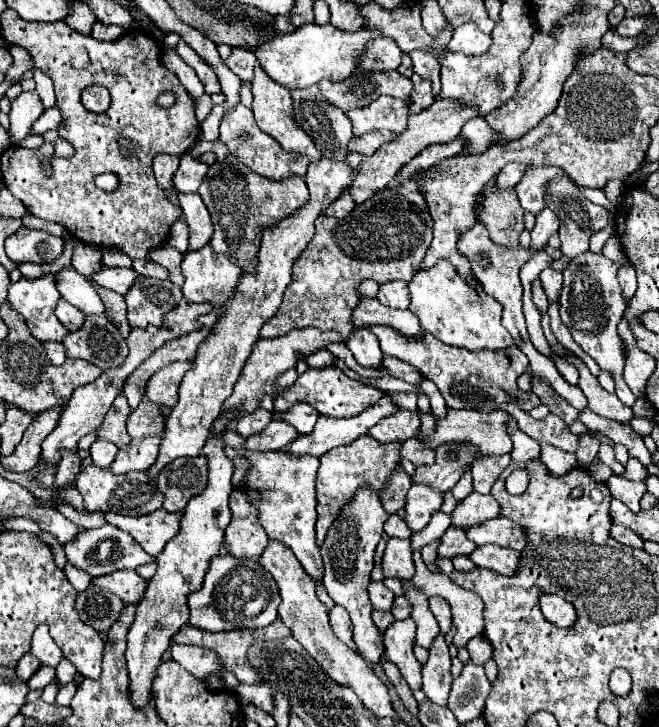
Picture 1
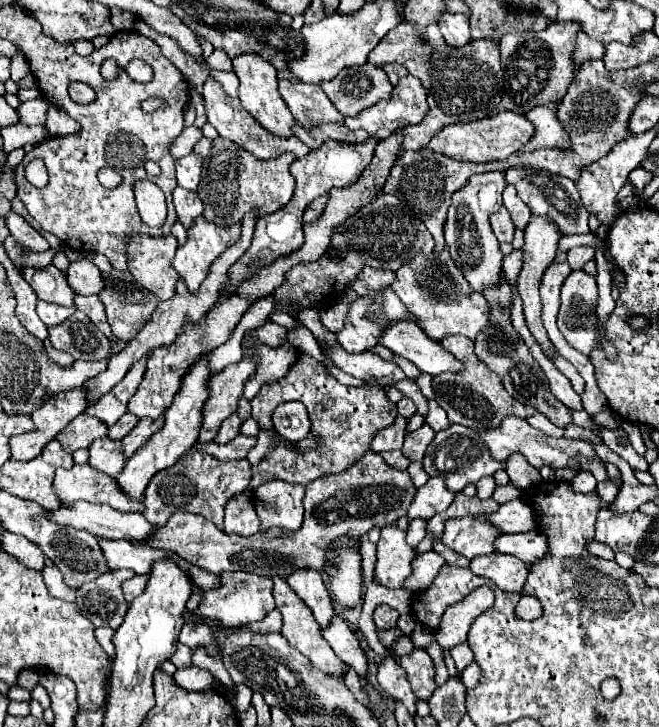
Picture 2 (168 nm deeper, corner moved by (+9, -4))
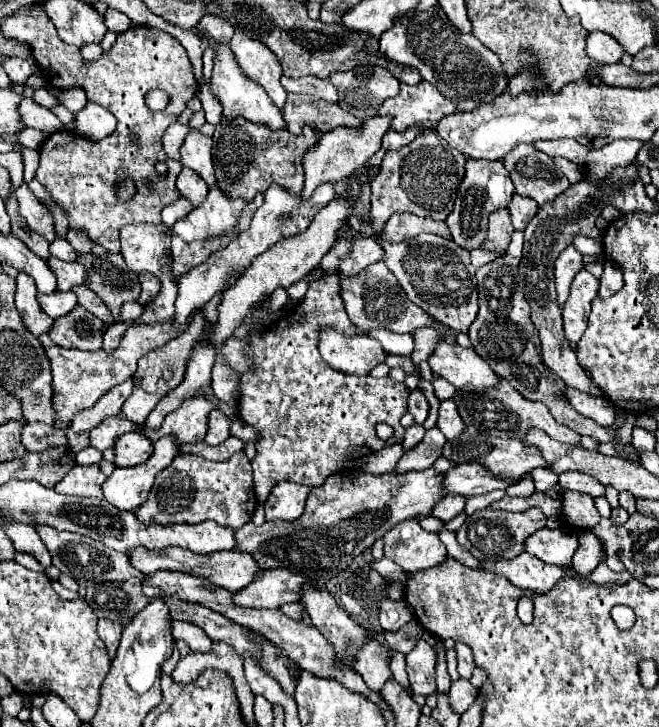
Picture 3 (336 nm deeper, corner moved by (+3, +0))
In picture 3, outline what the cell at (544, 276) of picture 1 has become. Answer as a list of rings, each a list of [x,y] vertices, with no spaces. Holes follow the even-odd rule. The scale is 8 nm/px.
[[[571,245],[557,257],[555,261],[555,285],[557,285],[557,303],[563,309],[563,303],[567,301],[569,287],[573,277],[583,269],[583,257],[577,249]]]

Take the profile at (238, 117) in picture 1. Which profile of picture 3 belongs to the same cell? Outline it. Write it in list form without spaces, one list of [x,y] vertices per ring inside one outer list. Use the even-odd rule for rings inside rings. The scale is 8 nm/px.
[[[207,43],[209,47],[213,47],[217,51],[217,59],[215,59],[215,69],[213,69],[213,75],[211,75],[211,91],[215,93],[215,97],[219,99],[219,103],[223,105],[223,115],[227,119],[235,119],[235,117],[243,117],[251,123],[259,123],[259,125],[265,125],[273,131],[283,131],[287,129],[285,123],[283,123],[283,113],[271,103],[271,99],[267,97],[267,93],[263,91],[263,87],[259,87],[257,83],[253,83],[251,79],[247,79],[239,65],[235,63],[233,59],[233,53],[229,49],[229,45],[215,45],[215,43]]]

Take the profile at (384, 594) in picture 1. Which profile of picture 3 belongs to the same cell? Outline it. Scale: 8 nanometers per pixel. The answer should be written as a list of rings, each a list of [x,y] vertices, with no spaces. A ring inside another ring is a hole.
[[[383,599],[379,605],[379,623],[385,631],[397,631],[405,623],[415,619],[415,613],[411,611],[411,605],[407,601],[393,601]]]

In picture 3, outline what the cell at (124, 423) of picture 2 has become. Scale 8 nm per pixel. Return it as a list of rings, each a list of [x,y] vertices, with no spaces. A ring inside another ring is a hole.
[[[115,415],[115,417],[107,417],[101,425],[97,425],[91,433],[89,433],[89,439],[91,439],[91,447],[99,449],[99,451],[105,451],[109,447],[113,447],[113,439],[117,435],[123,435],[123,433],[129,433],[129,431],[137,431],[139,427],[135,423],[131,423],[129,419],[123,419],[123,415]]]

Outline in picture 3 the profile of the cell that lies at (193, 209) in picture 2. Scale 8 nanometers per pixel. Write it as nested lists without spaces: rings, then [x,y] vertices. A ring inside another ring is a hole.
[[[183,169],[181,175],[177,177],[177,189],[181,193],[181,197],[189,199],[193,207],[199,207],[199,203],[203,203],[203,199],[207,197],[207,185],[203,183],[203,179],[191,171],[191,169]]]

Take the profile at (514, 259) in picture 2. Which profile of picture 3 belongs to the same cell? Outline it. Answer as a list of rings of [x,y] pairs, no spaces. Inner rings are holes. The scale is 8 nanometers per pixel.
[[[565,387],[567,401],[585,417],[597,421],[603,427],[609,427],[615,419],[615,407],[605,397],[589,397],[581,391],[575,391],[571,387]]]

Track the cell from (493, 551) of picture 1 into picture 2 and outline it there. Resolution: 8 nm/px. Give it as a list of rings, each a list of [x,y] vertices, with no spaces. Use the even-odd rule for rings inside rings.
[[[503,553],[475,557],[471,561],[471,571],[479,577],[491,579],[501,591],[513,591],[513,593],[521,591],[529,577],[527,563],[521,563],[521,559]]]

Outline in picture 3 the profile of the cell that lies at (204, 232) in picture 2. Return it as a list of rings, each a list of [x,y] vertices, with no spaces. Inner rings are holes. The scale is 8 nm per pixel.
[[[215,185],[209,189],[205,203],[195,207],[183,221],[177,221],[171,227],[171,233],[181,237],[185,243],[229,235],[239,225],[239,215],[245,205],[247,201],[229,199]]]

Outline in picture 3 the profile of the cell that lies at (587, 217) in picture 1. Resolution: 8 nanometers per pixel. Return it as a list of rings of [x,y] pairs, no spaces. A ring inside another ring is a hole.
[[[517,145],[503,157],[503,165],[509,169],[515,191],[539,205],[555,199],[571,187],[567,177],[563,177],[563,173],[555,167],[553,159],[537,151],[533,145]]]

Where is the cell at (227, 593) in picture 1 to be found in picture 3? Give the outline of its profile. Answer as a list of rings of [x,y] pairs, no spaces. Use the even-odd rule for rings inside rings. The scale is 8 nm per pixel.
[[[287,569],[259,571],[255,579],[233,595],[233,603],[245,609],[273,609],[299,601],[299,589],[309,579]]]

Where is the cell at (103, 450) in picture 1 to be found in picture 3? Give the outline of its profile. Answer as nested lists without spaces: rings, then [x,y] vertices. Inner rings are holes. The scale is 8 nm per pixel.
[[[139,431],[119,435],[119,439],[115,439],[113,449],[117,467],[135,467],[139,463],[145,463],[147,457],[153,453],[151,441]]]

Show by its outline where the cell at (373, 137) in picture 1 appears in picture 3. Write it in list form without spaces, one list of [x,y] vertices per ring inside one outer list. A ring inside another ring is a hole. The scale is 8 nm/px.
[[[287,95],[287,103],[283,107],[283,117],[287,121],[289,133],[303,135],[303,127],[313,127],[315,133],[327,133],[337,127],[361,127],[363,121],[343,111],[335,103],[327,103],[323,99],[315,99],[309,95]]]

